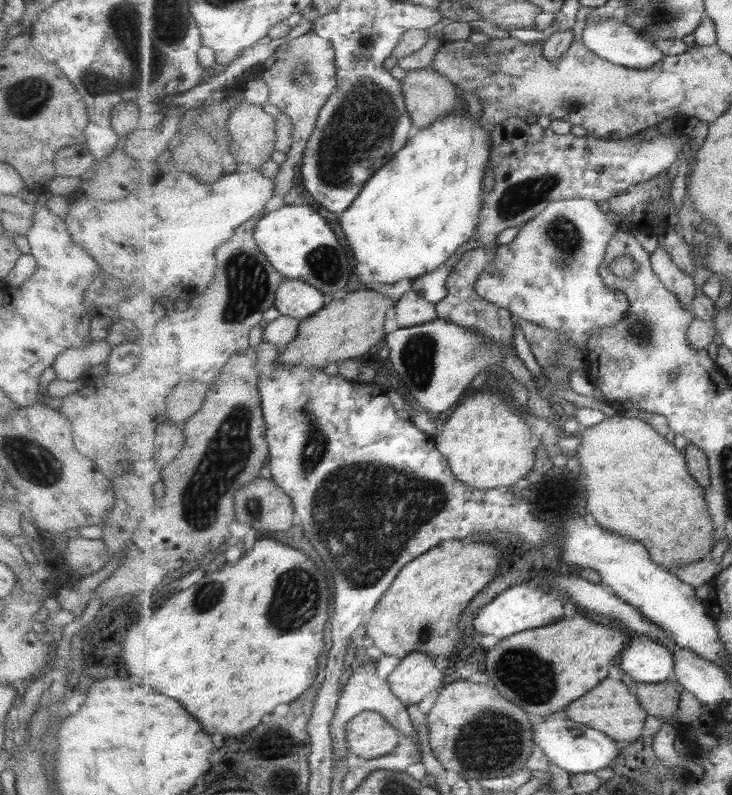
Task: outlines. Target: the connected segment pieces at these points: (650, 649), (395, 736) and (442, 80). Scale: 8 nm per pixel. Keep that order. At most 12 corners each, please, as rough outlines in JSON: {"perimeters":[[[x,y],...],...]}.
{"perimeters":[[[631,637],[619,668],[635,682],[674,679],[676,656],[661,641]],[[380,712],[347,725],[350,754],[388,756],[403,736]],[[431,64],[401,79],[414,130],[459,109],[456,84]]]}

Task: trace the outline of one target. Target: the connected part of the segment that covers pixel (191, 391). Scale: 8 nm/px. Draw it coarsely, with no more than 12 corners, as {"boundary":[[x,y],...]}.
{"boundary":[[181,382],[169,396],[169,418],[183,424],[201,410],[210,389]]}

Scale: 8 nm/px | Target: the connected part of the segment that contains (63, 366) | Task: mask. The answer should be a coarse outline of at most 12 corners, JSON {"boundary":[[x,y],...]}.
{"boundary":[[99,339],[64,350],[52,362],[55,377],[79,379],[105,363],[112,347]]}

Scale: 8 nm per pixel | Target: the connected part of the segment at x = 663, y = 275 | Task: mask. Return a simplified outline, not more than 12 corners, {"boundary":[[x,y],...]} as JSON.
{"boundary":[[658,246],[651,256],[655,274],[691,307],[699,291]]}

